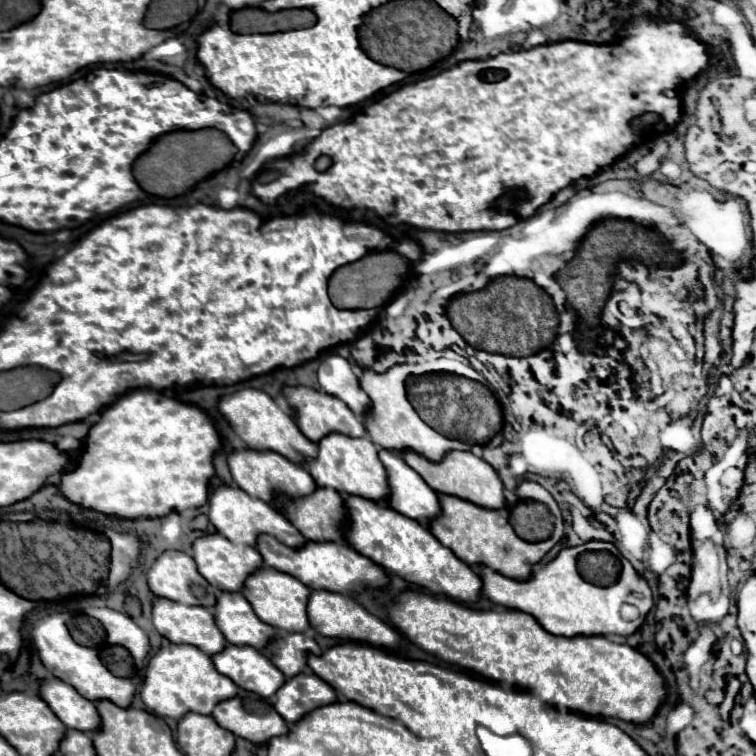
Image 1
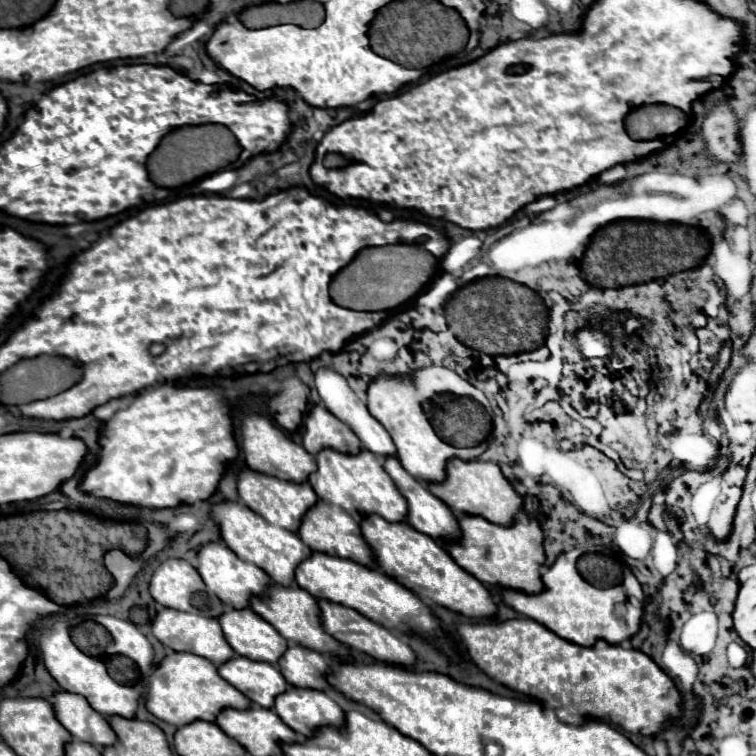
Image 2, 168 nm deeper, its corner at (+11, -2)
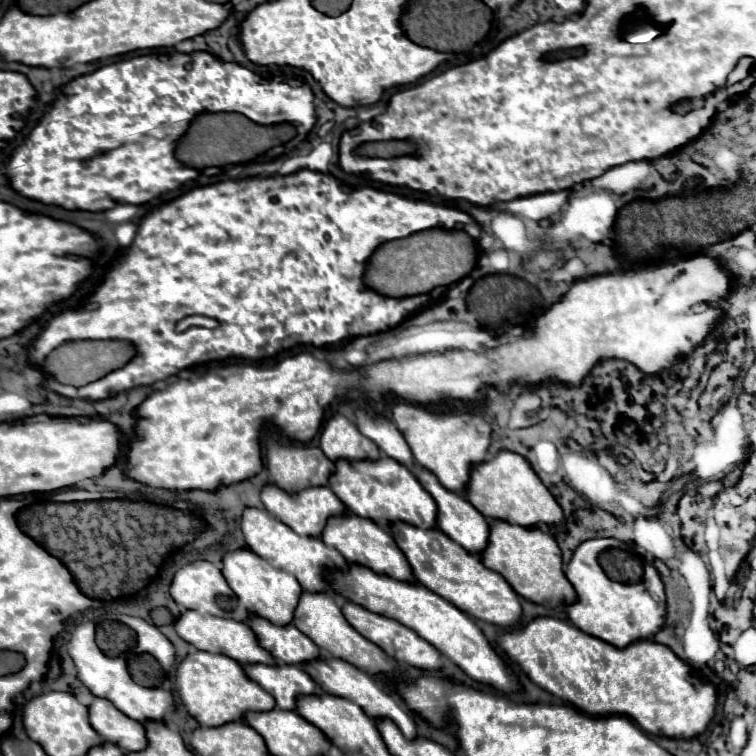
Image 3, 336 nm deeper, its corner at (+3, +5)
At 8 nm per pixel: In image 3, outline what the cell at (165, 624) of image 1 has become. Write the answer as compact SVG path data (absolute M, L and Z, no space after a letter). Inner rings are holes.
M186 610L174 622L174 628L180 634L180 638L190 642L198 650L224 654L240 664L276 664L276 660L272 660L272 656L268 656L268 652L264 652L264 648L260 648L260 644L256 644L256 636L252 636L252 632L248 632L246 622L236 622L236 620L226 620L226 618L216 618L210 614Z

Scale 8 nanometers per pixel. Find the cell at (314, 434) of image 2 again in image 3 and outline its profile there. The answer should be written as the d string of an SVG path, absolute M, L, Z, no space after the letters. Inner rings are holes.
M334 414L322 428L320 434L320 448L332 460L378 460L382 454L368 440L360 434L360 430L344 416Z

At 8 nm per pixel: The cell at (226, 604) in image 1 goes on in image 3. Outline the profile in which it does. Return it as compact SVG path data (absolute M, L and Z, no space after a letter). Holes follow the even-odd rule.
M252 618L250 628L256 632L260 644L272 652L272 656L282 664L304 664L304 660L316 660L320 648L302 634L294 624L276 626L264 618Z

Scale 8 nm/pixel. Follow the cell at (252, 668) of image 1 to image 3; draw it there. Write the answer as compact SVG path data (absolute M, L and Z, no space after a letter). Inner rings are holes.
M250 664L244 666L244 670L254 682L258 682L268 694L272 694L276 706L284 710L294 710L298 696L320 692L318 684L312 684L312 678L300 666Z

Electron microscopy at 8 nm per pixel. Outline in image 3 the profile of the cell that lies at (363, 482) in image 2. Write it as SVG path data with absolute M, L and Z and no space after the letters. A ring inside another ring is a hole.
M382 456L374 462L338 460L336 472L330 476L328 486L350 508L352 514L360 518L370 518L380 526L390 526L392 522L406 522L418 528L436 526L436 504L432 504L432 496L428 496L428 492L420 488L420 482L416 480L416 476L412 476L410 468L388 456Z

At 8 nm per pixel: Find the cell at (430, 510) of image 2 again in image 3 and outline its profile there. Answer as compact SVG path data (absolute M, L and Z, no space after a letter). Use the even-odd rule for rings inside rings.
M420 468L420 472L416 474L416 478L420 480L420 484L432 494L432 498L438 504L438 528L450 536L454 542L458 542L464 550L468 550L470 554L482 554L484 548L488 546L488 536L490 536L490 524L488 520L460 494L446 490L432 472L428 472L426 468Z

